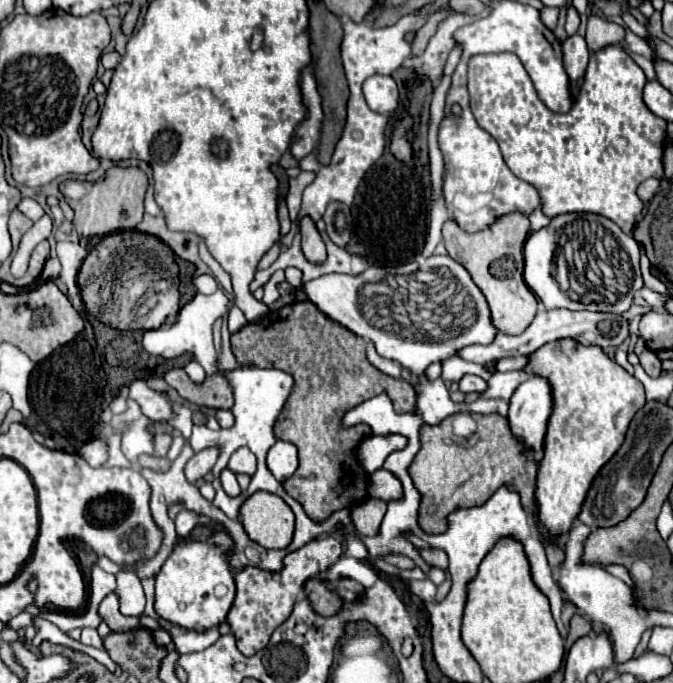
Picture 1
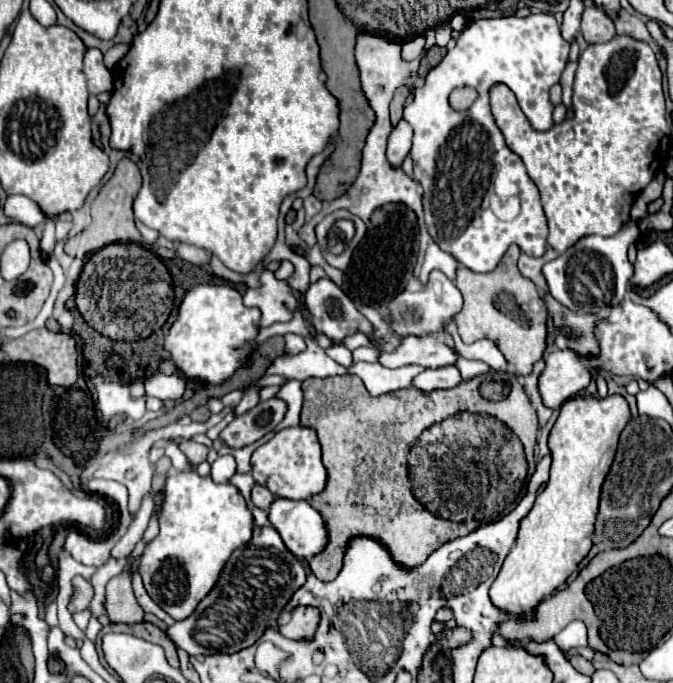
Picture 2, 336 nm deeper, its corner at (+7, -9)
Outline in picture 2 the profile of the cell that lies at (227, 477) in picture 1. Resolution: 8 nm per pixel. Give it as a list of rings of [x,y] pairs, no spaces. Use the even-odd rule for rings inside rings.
[[[254,527],[252,547],[246,547],[246,559],[232,559],[216,583],[216,587],[200,601],[196,611],[168,627],[168,637],[188,655],[234,653],[250,647],[266,629],[270,617],[278,617],[292,593],[304,585],[304,565],[284,547],[274,527]]]

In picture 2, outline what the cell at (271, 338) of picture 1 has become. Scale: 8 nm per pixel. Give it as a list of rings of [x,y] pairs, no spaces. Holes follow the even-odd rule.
[[[504,373],[504,377],[512,389],[502,403],[488,401],[480,395],[478,389],[484,377],[462,381],[458,387],[446,391],[424,393],[416,387],[408,387],[380,397],[368,395],[364,383],[360,383],[360,377],[356,375],[302,381],[304,405],[300,413],[300,425],[316,431],[322,445],[322,463],[328,473],[324,491],[308,499],[308,503],[322,515],[328,531],[328,543],[324,551],[314,555],[308,563],[320,581],[332,581],[340,573],[344,547],[352,535],[380,539],[380,543],[388,547],[390,555],[398,563],[404,563],[404,567],[416,567],[444,543],[454,541],[456,537],[464,537],[468,531],[478,527],[474,521],[454,523],[436,517],[412,495],[410,489],[408,453],[422,431],[444,421],[446,417],[470,411],[500,419],[522,441],[528,459],[528,476],[534,473],[538,415],[530,405],[522,385],[516,381],[516,375]]]

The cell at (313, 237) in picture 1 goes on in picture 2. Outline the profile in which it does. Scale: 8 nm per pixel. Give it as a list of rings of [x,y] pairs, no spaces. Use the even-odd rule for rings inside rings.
[[[328,277],[318,279],[304,293],[304,305],[310,311],[310,321],[316,331],[334,341],[342,341],[354,331],[372,331],[366,317],[354,307],[350,297]]]

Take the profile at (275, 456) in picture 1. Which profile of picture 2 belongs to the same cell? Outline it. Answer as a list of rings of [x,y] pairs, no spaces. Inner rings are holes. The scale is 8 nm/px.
[[[288,427],[278,431],[270,441],[252,453],[252,477],[276,497],[284,499],[310,499],[320,493],[326,483],[326,471],[320,459],[320,443],[316,433],[308,427]]]

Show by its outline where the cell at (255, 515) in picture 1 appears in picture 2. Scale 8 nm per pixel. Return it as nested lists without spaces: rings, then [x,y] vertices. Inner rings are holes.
[[[274,499],[268,509],[268,519],[294,557],[310,561],[324,549],[324,521],[308,501]]]

